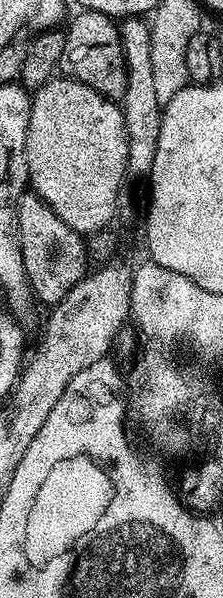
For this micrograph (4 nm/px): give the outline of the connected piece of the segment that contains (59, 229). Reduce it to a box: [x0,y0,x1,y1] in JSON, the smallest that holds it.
[19,190,89,306]

